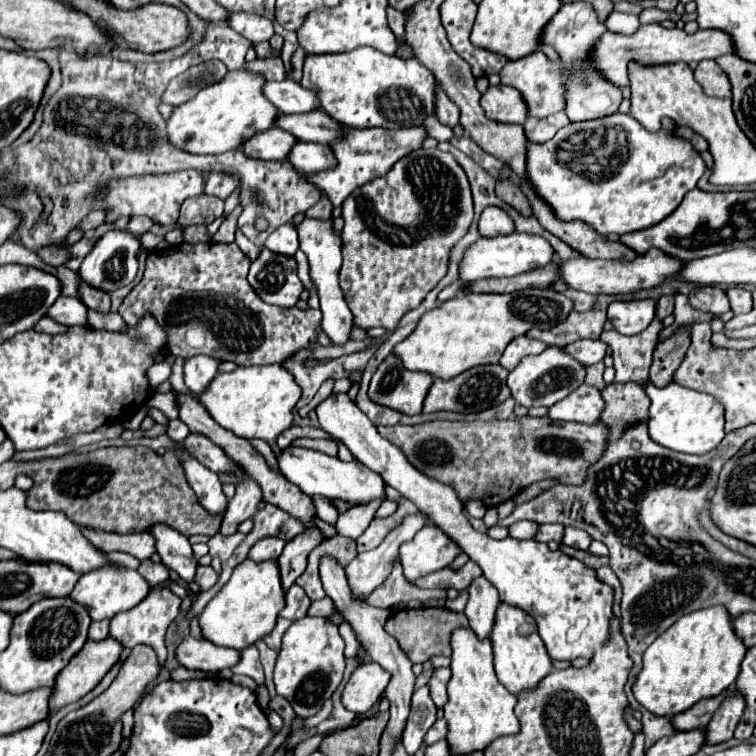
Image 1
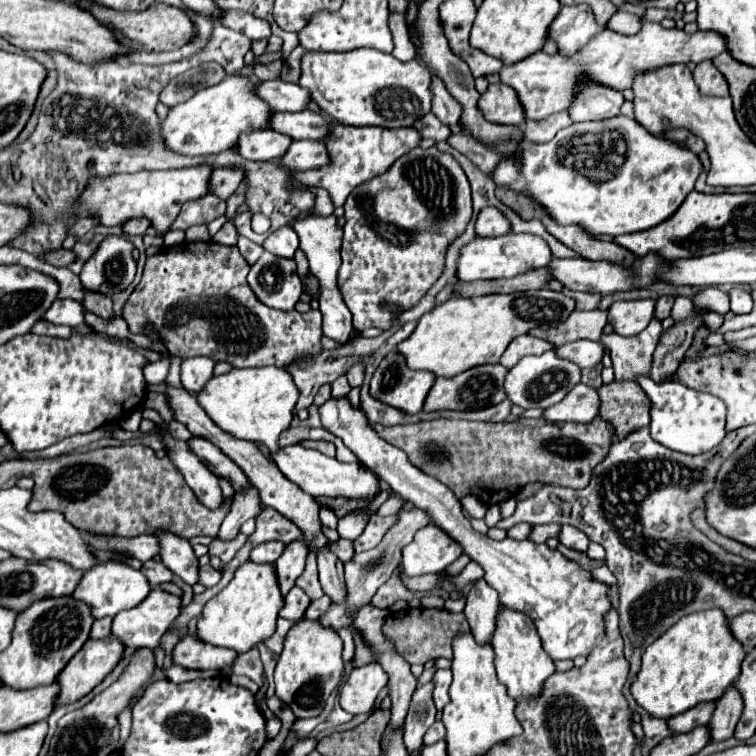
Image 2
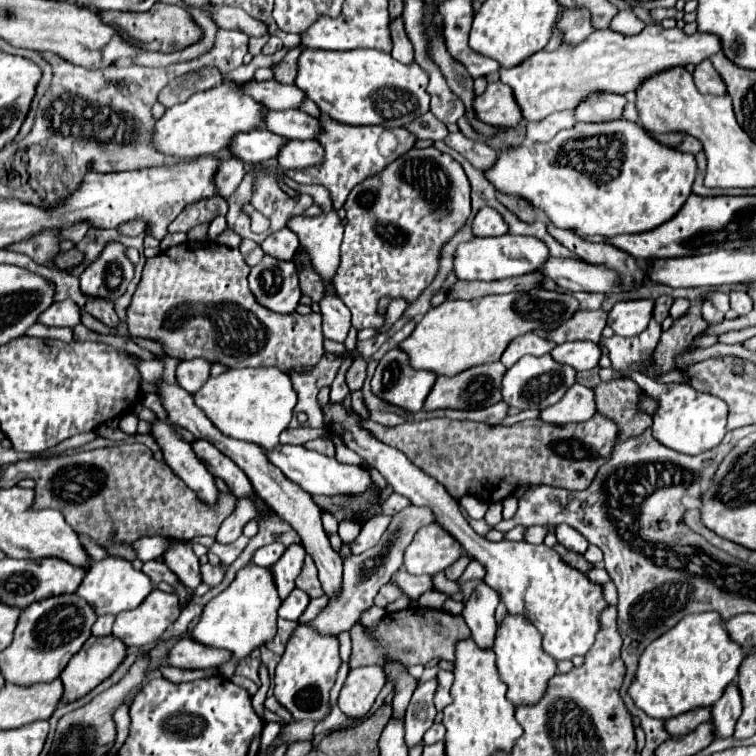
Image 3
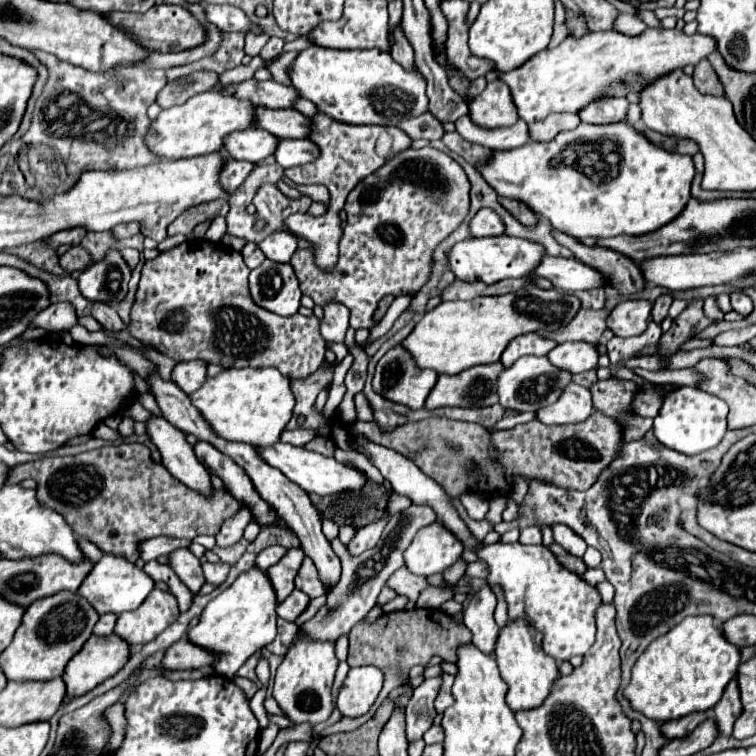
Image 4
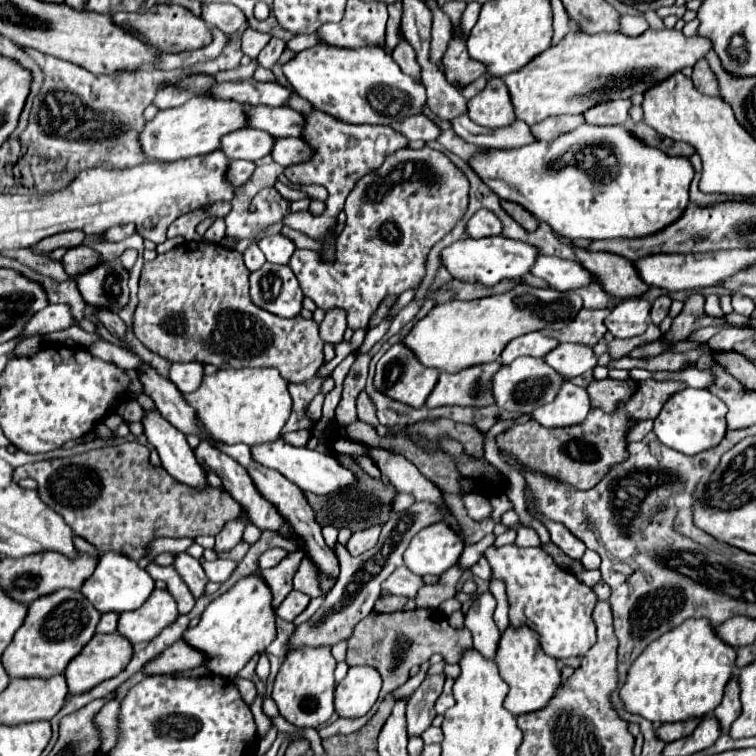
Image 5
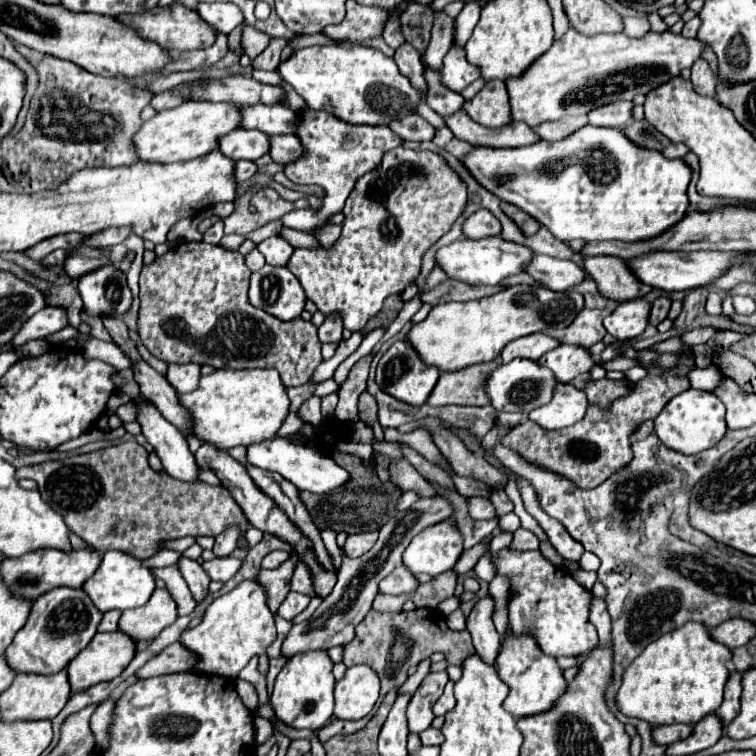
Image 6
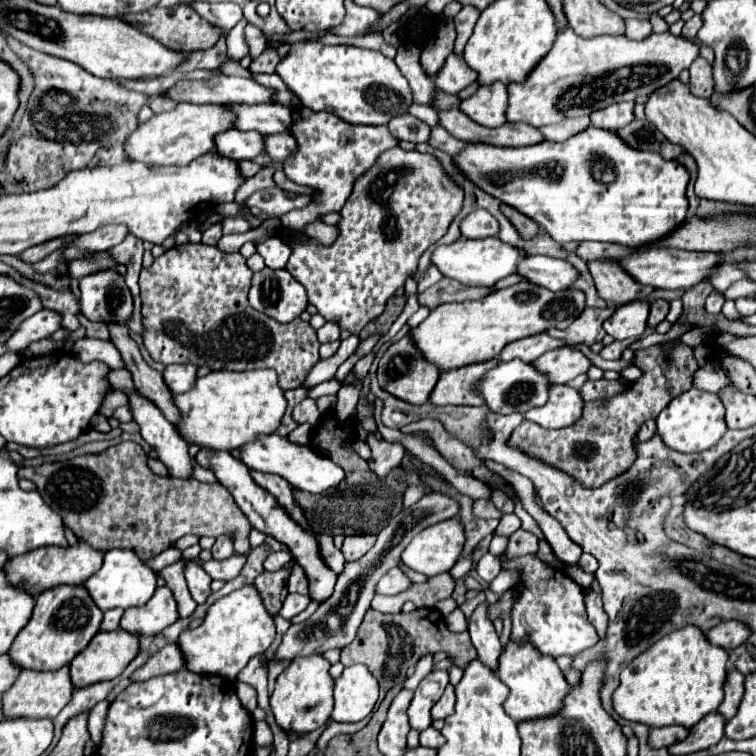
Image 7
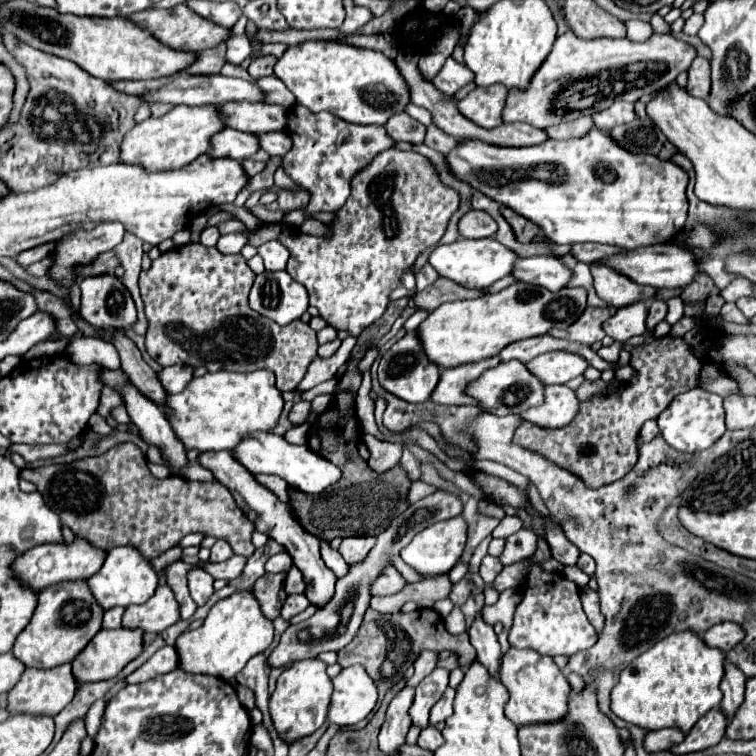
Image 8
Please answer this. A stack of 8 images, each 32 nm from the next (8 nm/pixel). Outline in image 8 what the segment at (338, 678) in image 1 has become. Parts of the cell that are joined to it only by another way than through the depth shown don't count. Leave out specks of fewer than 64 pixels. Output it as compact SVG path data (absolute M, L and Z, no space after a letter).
M312 658L306 662L294 662L294 666L288 666L280 674L276 690L270 696L270 718L278 736L286 744L292 744L310 736L326 722L328 706L330 706L330 678L326 674L326 664Z

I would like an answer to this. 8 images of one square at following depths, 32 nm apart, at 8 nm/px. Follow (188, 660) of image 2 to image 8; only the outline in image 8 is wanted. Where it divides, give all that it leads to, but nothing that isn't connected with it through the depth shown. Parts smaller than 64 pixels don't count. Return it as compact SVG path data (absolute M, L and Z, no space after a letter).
M164 646L160 648L146 664L142 664L138 670L134 670L128 678L126 684L138 684L138 682L146 682L150 678L156 678L160 674L166 674L170 670L178 668L178 654L174 650L174 646Z

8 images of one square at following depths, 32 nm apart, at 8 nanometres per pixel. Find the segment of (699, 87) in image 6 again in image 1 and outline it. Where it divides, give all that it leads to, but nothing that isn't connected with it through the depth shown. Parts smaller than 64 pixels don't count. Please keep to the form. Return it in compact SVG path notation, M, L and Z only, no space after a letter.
M702 60L694 70L696 82L702 86L704 94L718 96L718 98L730 98L730 82L722 70L718 70L718 64L714 60Z

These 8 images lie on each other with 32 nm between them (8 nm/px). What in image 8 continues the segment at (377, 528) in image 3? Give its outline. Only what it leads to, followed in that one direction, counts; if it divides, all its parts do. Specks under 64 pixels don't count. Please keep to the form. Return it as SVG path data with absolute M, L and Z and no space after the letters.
M344 538L338 552L346 560L346 564L352 566L362 562L368 556L370 548L374 548L374 544L376 544L376 538Z

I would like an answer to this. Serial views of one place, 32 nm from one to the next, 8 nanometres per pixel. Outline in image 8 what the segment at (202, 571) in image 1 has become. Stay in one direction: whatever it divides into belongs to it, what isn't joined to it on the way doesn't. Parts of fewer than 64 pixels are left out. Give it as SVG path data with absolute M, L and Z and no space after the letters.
M232 556L230 560L226 562L220 562L220 564L212 564L208 562L206 564L206 572L210 572L214 578L224 578L224 580L234 580L240 576L242 568L246 564L246 558L244 556Z

